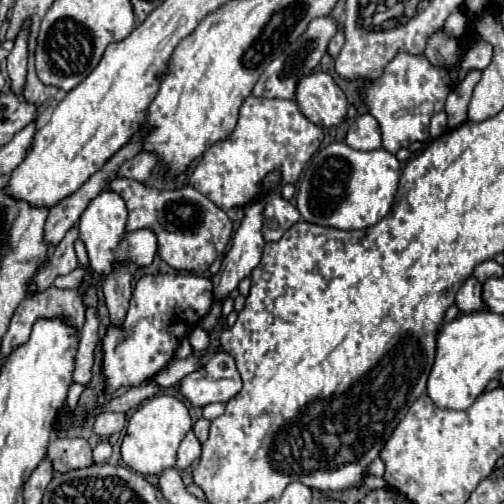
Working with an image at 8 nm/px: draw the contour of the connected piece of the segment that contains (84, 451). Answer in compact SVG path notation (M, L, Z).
M54 437L48 445L46 459L50 459L54 471L68 473L92 465L92 447L86 439L60 439Z

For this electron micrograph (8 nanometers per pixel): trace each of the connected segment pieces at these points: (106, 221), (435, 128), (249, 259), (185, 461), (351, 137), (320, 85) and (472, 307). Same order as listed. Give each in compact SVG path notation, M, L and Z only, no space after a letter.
M102 191L96 199L90 201L86 211L82 213L78 225L80 225L80 237L88 249L90 257L90 269L98 277L100 283L106 281L106 275L114 271L114 265L118 263L134 263L138 269L148 267L154 261L156 255L156 237L148 229L138 229L138 231L126 231L126 219L128 211L118 193L112 191Z
M440 111L438 115L433 115L429 125L429 132L432 137L440 137L446 131L446 113Z
M256 201L256 203L248 205L248 207L244 207L246 217L242 219L242 223L240 223L240 227L238 227L238 231L236 231L236 235L234 235L232 247L230 247L230 251L226 253L220 271L212 277L214 303L212 303L210 311L206 313L206 319L202 319L202 323L198 323L200 327L206 327L208 333L218 325L218 321L220 321L220 317L222 317L222 303L224 303L224 299L226 299L226 297L230 295L230 291L234 291L234 289L238 287L238 283L240 283L244 277L248 277L248 275L252 273L252 269L258 267L258 263L260 263L262 249L264 249L264 243L266 243L266 241L262 239L262 233L260 233L260 229L262 229L262 207L264 207L262 201Z
M190 431L184 441L180 443L180 449L178 449L178 455L176 455L176 469L186 469L190 467L194 461L198 461L198 455L200 455L200 443L198 439L194 437L194 433Z
M366 113L362 117L358 117L346 135L346 143L354 149L360 151L372 151L372 149L380 149L382 147L382 139L380 139L380 127L378 121Z
M322 71L304 75L298 81L294 101L298 103L302 115L318 127L340 125L348 109L344 91L328 73Z
M470 277L462 287L460 291L456 293L456 307L464 313L472 313L472 311L482 311L482 309L488 309L484 299L482 299L482 285L478 279Z

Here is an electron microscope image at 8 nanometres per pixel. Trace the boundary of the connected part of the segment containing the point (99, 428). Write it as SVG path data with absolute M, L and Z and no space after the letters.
M102 413L96 421L94 421L94 433L100 435L102 439L120 433L126 425L126 415L124 413Z

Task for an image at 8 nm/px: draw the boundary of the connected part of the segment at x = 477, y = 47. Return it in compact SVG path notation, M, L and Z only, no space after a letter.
M478 41L474 43L462 63L460 63L460 69L456 73L456 83L460 83L464 77L466 77L466 71L472 71L472 69L486 69L490 65L490 59L492 59L492 45L486 43L486 41Z

